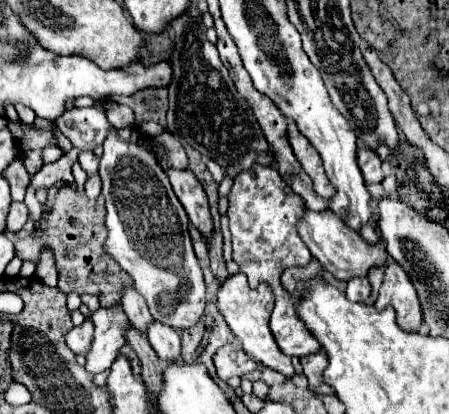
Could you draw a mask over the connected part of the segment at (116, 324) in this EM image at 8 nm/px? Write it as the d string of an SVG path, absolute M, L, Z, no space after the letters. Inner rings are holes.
M121 304L111 308L99 308L97 312L93 312L91 320L95 324L95 338L87 354L85 368L91 374L99 374L111 368L115 358L119 356L119 350L127 344L125 334L127 334L129 320Z

